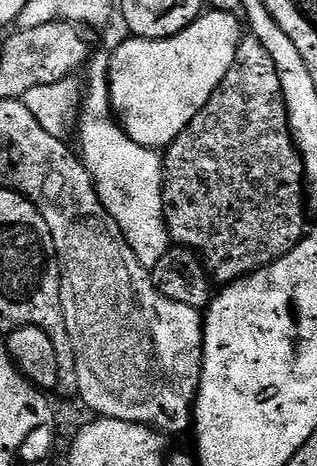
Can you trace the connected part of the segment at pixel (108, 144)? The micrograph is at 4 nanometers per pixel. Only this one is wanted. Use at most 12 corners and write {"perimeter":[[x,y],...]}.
{"perimeter":[[94,63],[78,151],[100,204],[151,269],[170,246],[164,161],[114,118]]}

